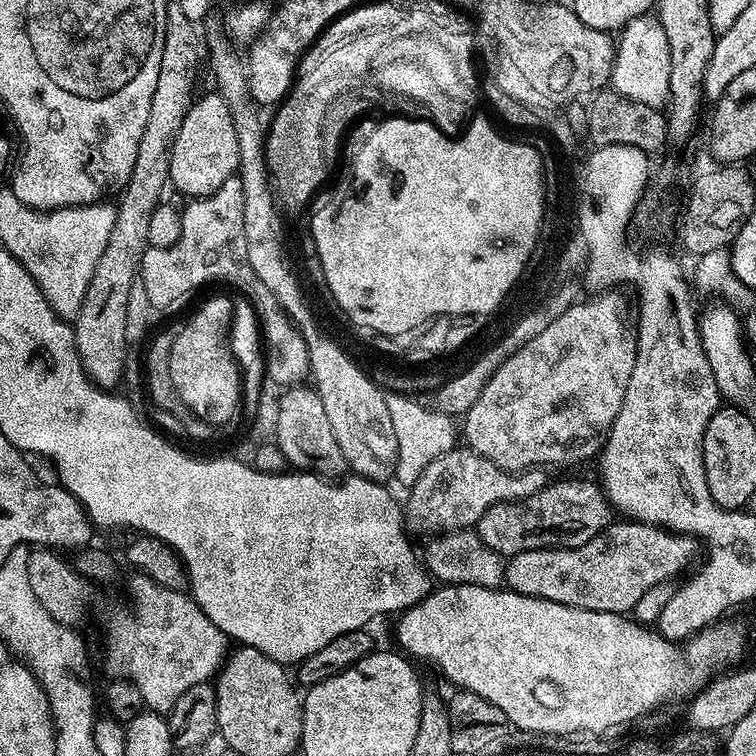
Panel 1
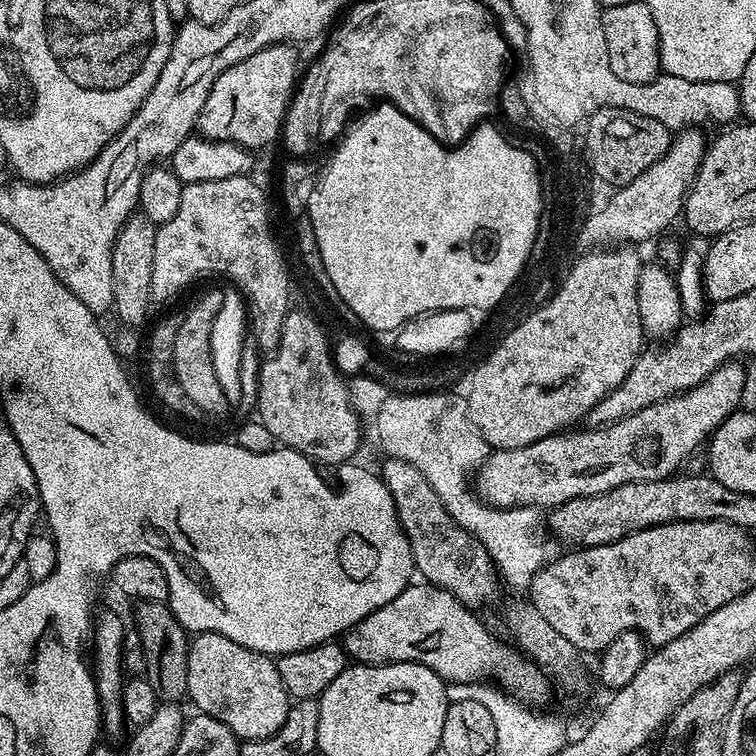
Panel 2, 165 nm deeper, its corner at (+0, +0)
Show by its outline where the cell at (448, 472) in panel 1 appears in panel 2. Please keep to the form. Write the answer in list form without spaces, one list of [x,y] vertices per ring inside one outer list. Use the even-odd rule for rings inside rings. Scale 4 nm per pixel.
[[[730,360],[727,364],[718,366],[718,370],[714,370],[714,374],[710,374],[710,378],[706,378],[698,386],[694,386],[686,392],[681,392],[679,396],[671,396],[669,400],[663,400],[660,404],[651,404],[642,410],[638,410],[629,416],[623,416],[618,422],[613,424],[605,424],[603,426],[585,427],[585,432],[576,432],[580,430],[568,430],[563,434],[547,436],[544,440],[534,442],[530,446],[522,446],[521,448],[502,448],[493,451],[486,458],[486,462],[481,466],[474,476],[474,491],[485,504],[492,504],[495,508],[539,508],[541,510],[551,510],[557,508],[560,504],[570,502],[574,498],[582,498],[583,496],[593,496],[594,494],[602,494],[606,490],[614,490],[623,484],[633,484],[639,480],[667,480],[688,458],[688,455],[695,450],[696,447],[703,445],[705,441],[711,437],[712,432],[730,415],[731,412],[737,411],[741,407],[740,399],[744,396],[744,387],[748,384],[748,372],[743,368],[740,360]]]

